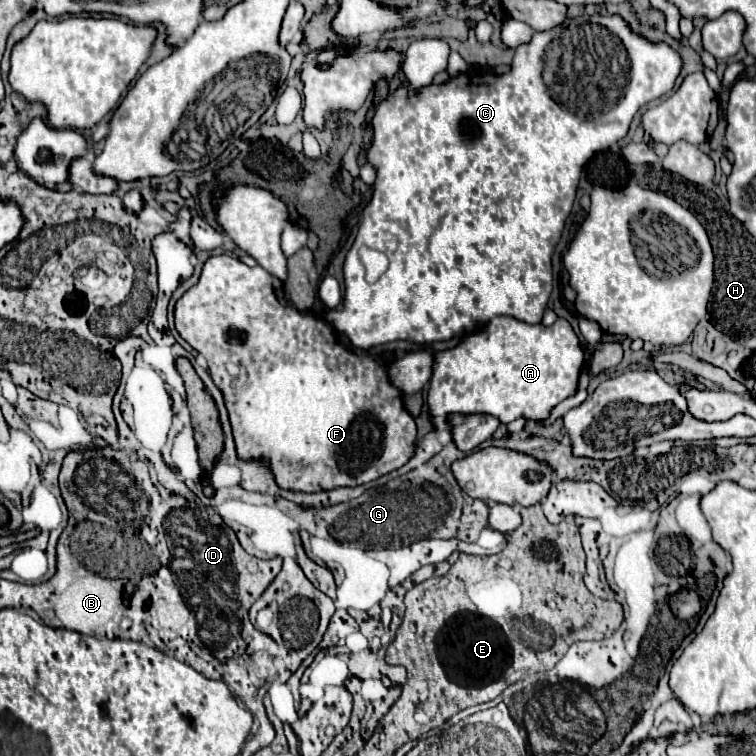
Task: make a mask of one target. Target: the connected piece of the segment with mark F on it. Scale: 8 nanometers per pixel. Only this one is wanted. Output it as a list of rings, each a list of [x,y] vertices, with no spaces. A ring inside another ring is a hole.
[[[216,255],[210,257],[204,263],[202,275],[194,287],[190,287],[176,303],[174,309],[174,321],[176,329],[182,335],[184,341],[188,341],[198,353],[204,355],[208,361],[208,371],[214,379],[214,385],[222,391],[224,403],[230,415],[232,431],[234,431],[234,441],[238,449],[238,457],[250,459],[250,457],[266,457],[270,461],[270,467],[274,469],[276,481],[282,489],[294,489],[294,491],[324,491],[324,489],[336,489],[336,487],[358,487],[364,483],[370,483],[402,465],[406,465],[416,451],[416,421],[414,417],[404,409],[402,403],[402,393],[390,383],[388,377],[388,365],[380,355],[358,355],[356,351],[344,347],[338,339],[338,333],[324,317],[312,315],[312,313],[302,313],[294,309],[286,299],[284,299],[284,285],[278,277],[270,275],[266,269],[260,265],[256,267],[246,267],[240,263],[236,257],[230,255]]]

